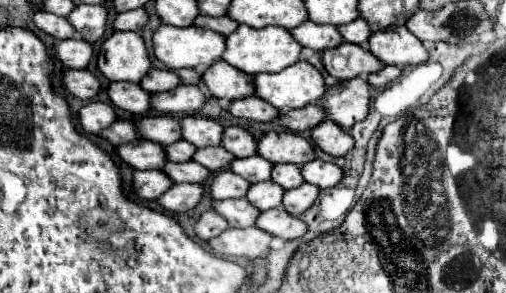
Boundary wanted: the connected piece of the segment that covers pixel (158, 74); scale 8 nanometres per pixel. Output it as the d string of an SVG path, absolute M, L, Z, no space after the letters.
M150 69L148 75L140 81L140 85L150 93L162 93L166 89L176 89L180 77L168 69Z

